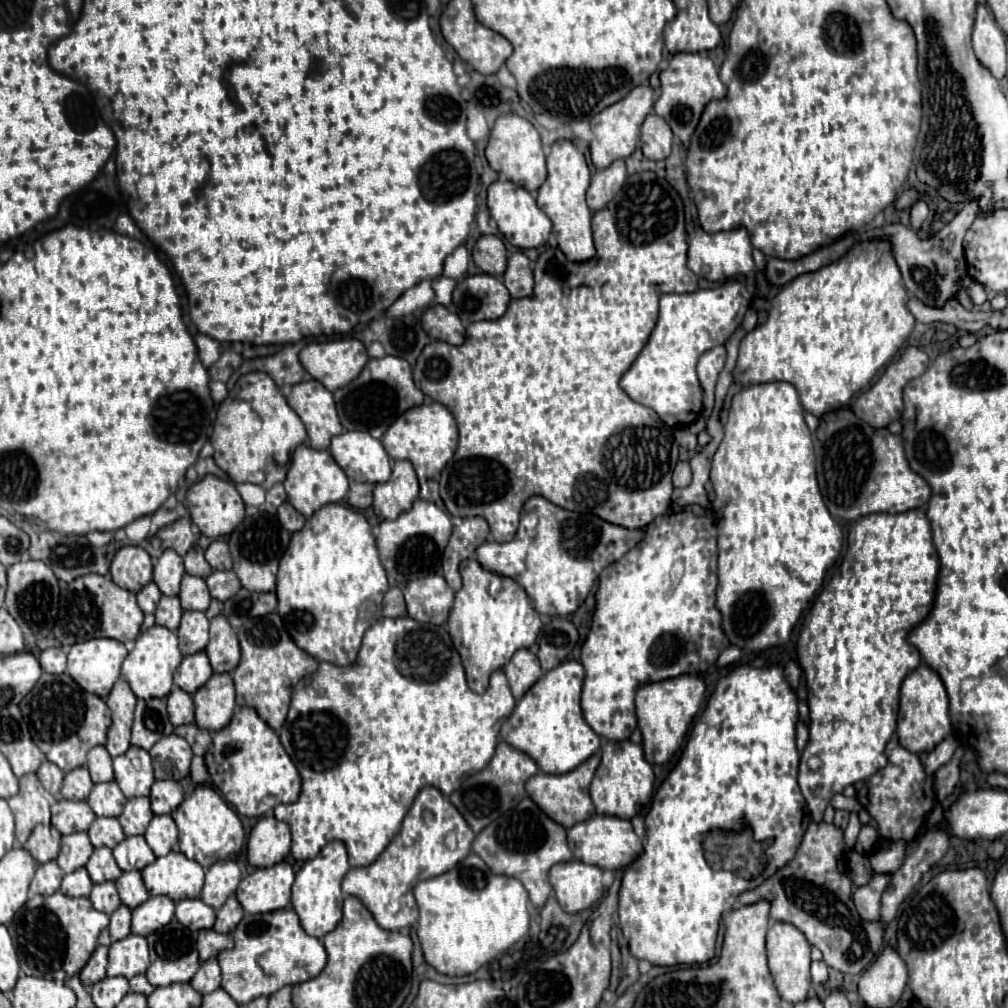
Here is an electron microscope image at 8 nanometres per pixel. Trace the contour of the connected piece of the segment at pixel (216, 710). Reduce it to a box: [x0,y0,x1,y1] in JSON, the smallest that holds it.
[194,674,234,732]

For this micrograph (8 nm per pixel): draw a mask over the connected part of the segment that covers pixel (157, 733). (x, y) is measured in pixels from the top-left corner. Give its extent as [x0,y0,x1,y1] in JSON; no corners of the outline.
[132,700,174,750]

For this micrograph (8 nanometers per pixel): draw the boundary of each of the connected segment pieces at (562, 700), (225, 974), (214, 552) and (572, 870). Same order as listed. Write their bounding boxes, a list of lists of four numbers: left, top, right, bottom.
[[502,660,600,774],[218,908,326,1004],[206,540,232,570],[550,860,604,912]]

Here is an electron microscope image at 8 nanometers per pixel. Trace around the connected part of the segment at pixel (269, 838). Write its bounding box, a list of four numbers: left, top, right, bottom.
[248,816,290,868]

